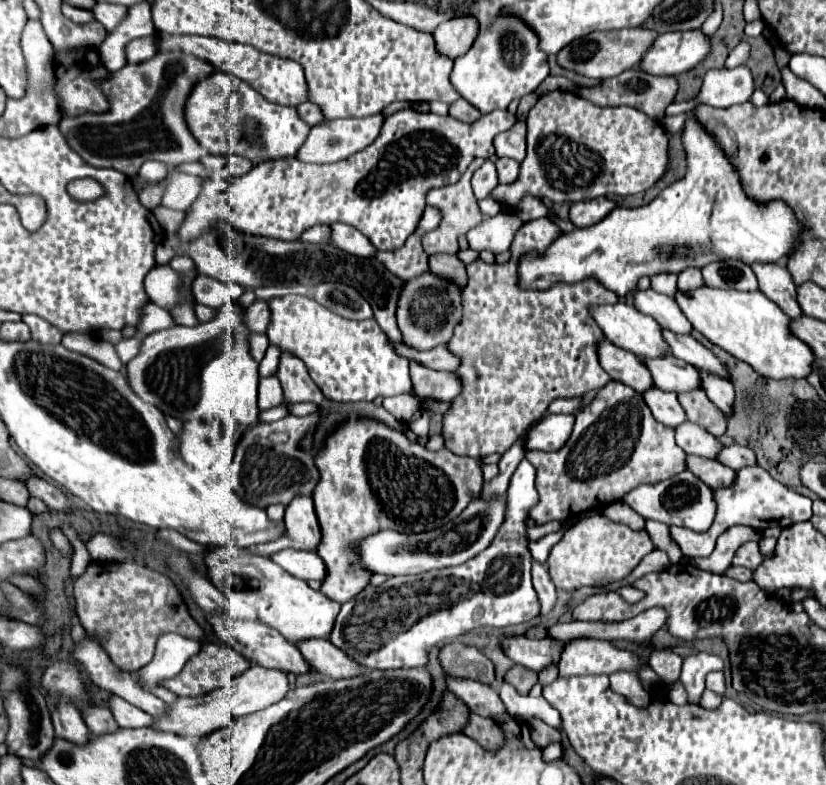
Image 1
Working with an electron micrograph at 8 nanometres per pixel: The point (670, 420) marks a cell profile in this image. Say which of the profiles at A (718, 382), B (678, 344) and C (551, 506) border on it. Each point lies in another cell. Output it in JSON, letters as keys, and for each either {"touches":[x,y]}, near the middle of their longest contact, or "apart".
{"A":"apart","B":"apart","C":{"touches":[653,415]}}

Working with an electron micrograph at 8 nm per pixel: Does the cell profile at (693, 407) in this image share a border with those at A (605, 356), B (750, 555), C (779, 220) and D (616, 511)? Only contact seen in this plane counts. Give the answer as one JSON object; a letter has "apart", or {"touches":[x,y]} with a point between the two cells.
{"A":"apart","B":"apart","C":"apart","D":"apart"}

